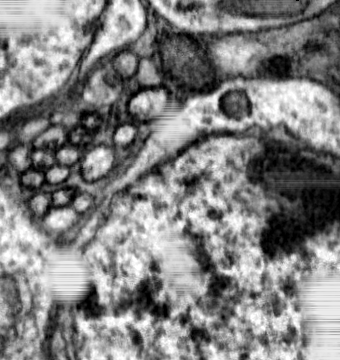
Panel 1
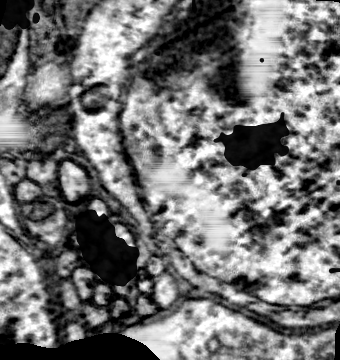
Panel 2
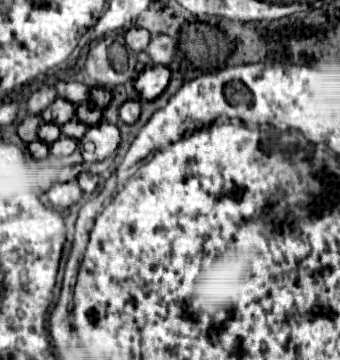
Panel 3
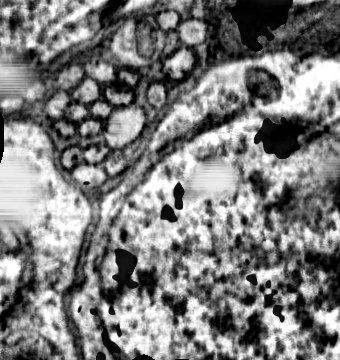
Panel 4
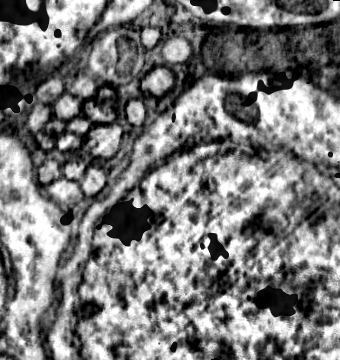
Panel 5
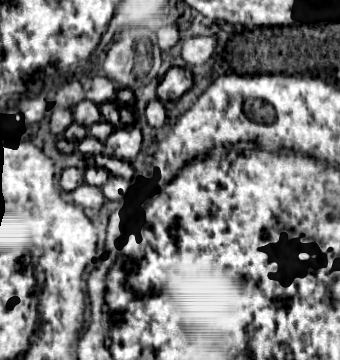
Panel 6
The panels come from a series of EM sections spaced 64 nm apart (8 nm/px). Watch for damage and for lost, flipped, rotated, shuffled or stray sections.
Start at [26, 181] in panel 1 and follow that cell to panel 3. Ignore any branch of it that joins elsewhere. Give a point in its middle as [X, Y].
[40, 151]

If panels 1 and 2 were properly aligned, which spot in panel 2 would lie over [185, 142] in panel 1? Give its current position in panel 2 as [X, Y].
[119, 154]

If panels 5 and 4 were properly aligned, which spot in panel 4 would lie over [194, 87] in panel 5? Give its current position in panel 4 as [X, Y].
[217, 67]

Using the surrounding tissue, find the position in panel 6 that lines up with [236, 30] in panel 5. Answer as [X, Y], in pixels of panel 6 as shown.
[250, 30]

